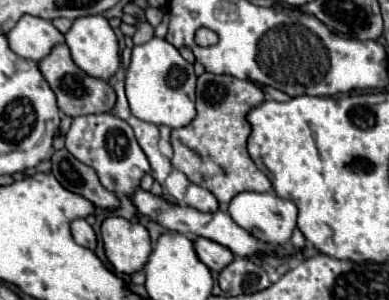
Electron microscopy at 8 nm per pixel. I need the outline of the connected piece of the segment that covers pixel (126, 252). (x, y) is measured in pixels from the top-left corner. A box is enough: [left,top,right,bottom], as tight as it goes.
[100,216,152,274]

